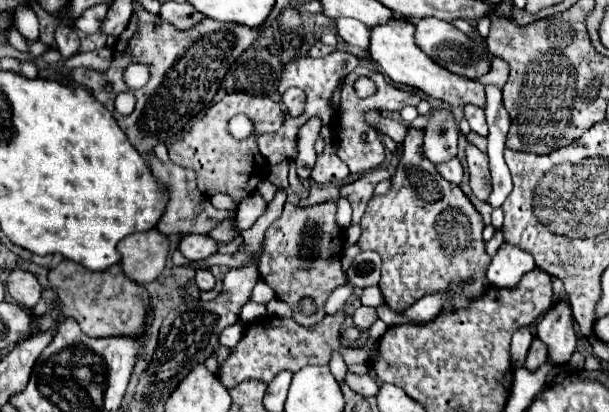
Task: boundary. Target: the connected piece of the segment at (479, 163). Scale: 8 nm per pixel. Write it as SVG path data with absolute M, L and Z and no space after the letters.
M468 144L466 148L468 172L470 172L470 188L478 200L486 200L490 196L490 170L488 170L488 156L480 152L476 146Z

